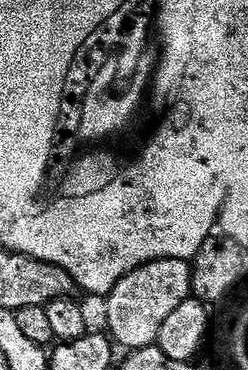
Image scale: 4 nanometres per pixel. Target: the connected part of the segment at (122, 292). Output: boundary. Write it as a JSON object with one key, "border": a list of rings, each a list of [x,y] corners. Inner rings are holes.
{"border":[[[155,259],[150,261],[146,265],[142,265],[138,269],[134,269],[130,273],[126,273],[126,277],[122,277],[122,281],[118,281],[118,285],[114,285],[114,289],[106,297],[106,303],[108,303],[108,328],[106,328],[107,334],[110,336],[113,344],[117,348],[128,347],[129,352],[137,351],[143,347],[155,347],[156,338],[158,333],[162,333],[162,325],[165,324],[167,318],[170,317],[170,313],[174,313],[174,309],[178,309],[178,305],[182,305],[182,301],[186,301],[192,295],[192,264],[187,259]]]}

